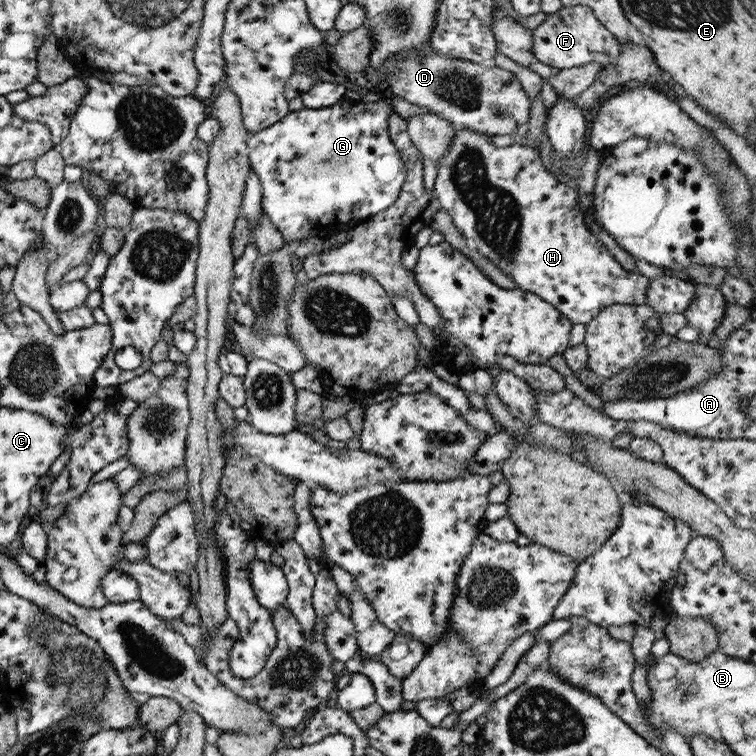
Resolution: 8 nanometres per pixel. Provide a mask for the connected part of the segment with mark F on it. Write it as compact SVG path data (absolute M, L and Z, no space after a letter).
M581 4L560 7L556 12L546 14L532 32L532 56L541 64L553 68L571 68L589 62L613 62L620 52L620 44L615 37L597 20L589 7Z

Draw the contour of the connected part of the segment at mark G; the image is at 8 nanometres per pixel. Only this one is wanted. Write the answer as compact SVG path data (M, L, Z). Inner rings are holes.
M343 96L331 106L311 109L301 108L295 111L288 111L283 118L277 120L266 126L263 130L250 133L246 138L247 156L249 161L250 170L252 170L258 177L261 188L260 207L263 214L269 218L269 222L273 222L273 226L277 228L278 232L282 234L282 239L295 240L297 242L305 240L305 238L315 238L315 236L327 236L327 234L345 233L353 226L361 224L365 218L377 214L391 206L398 198L401 185L404 181L405 167L403 161L399 158L397 149L389 140L387 134L387 117L393 111L390 98L381 96L381 100L377 102L361 102L357 100L348 100Z

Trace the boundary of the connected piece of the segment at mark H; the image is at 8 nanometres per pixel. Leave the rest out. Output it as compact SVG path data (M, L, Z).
M465 127L455 128L455 135L449 141L445 155L439 159L437 172L434 180L434 196L438 206L451 217L453 224L459 229L459 232L469 240L472 247L495 265L501 272L505 273L512 281L517 283L517 288L525 292L536 294L541 300L548 302L555 307L564 317L569 319L572 324L585 324L593 319L595 315L610 304L630 304L641 305L645 302L645 291L649 286L649 279L637 274L630 273L615 261L613 255L605 248L602 242L589 232L587 225L583 223L584 208L579 205L578 192L575 188L560 183L549 174L541 165L540 156L537 150L533 150L523 144L515 143L511 146L496 147L489 141L489 134L481 131L467 129Z

